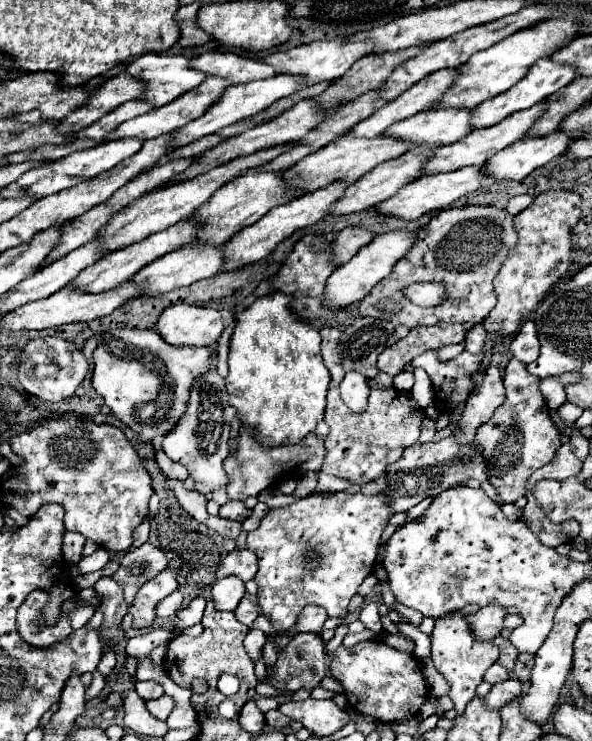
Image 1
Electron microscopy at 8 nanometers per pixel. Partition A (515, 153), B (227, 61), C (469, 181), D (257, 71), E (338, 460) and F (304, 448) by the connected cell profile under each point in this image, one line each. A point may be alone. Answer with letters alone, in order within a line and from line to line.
A
B D
C
E
F

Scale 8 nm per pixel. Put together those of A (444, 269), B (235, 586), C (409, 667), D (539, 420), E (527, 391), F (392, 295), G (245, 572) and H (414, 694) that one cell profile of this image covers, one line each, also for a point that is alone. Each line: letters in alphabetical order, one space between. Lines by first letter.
A F
B
C H
D E
G

